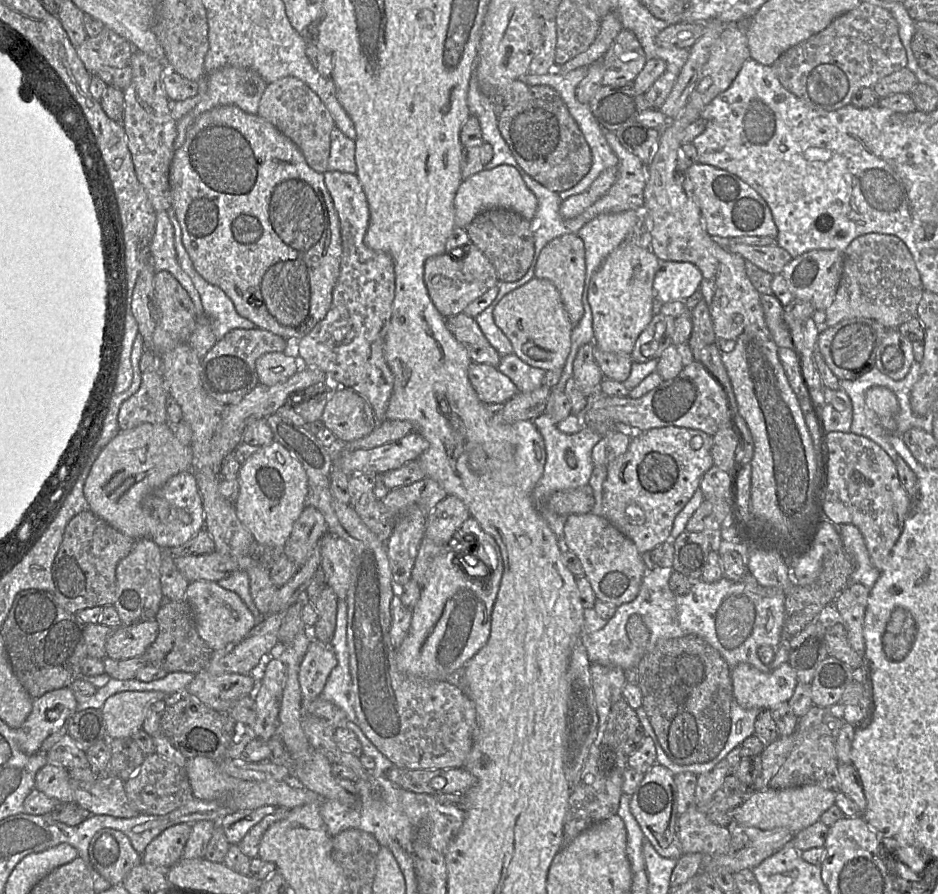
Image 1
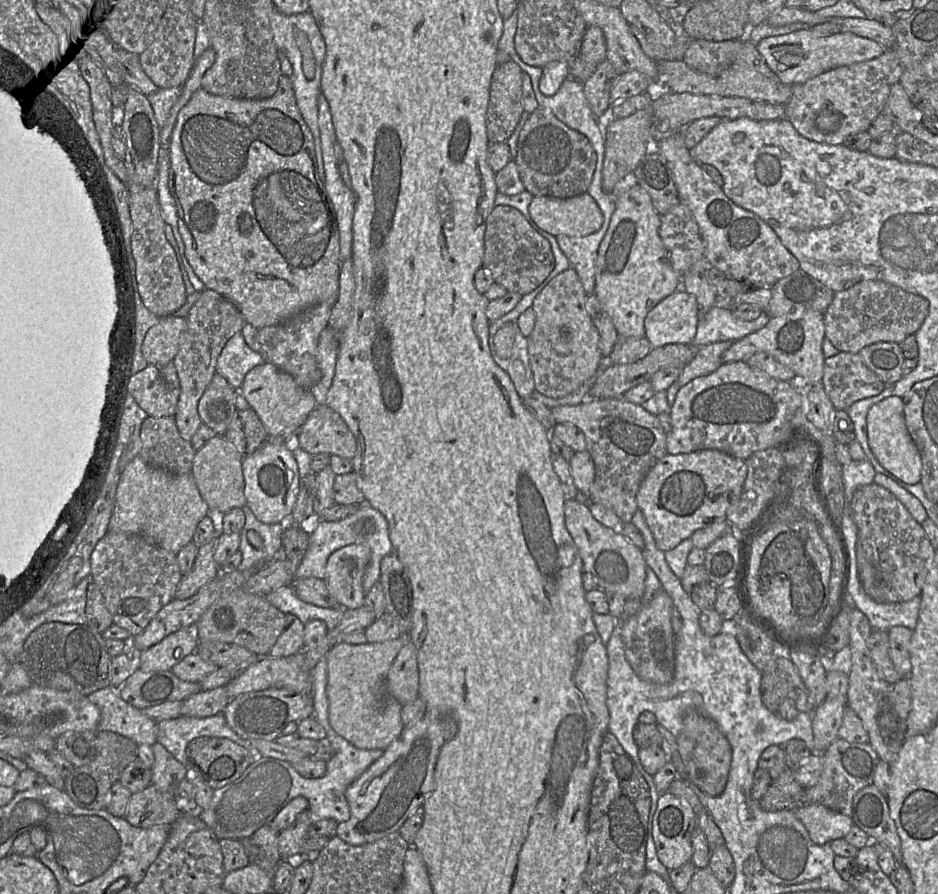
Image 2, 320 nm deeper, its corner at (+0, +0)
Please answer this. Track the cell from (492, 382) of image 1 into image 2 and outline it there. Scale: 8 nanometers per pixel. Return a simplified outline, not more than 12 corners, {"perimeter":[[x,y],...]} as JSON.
{"perimeter":[[623,397],[554,407],[585,436],[587,500],[631,522],[667,454],[657,416]]}

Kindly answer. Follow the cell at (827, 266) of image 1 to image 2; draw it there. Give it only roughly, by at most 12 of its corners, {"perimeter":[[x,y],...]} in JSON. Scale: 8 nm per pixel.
{"perimeter":[[822,313],[771,317],[734,341],[724,363],[765,352],[813,385],[822,382]]}

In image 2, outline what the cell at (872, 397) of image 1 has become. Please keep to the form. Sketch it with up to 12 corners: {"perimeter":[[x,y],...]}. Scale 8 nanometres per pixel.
{"perimeter":[[902,398],[867,413],[869,446],[907,484],[921,482],[921,456]]}

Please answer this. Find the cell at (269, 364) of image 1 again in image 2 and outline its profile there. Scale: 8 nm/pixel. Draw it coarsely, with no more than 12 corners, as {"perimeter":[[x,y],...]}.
{"perimeter":[[267,361],[240,392],[270,439],[293,437],[317,406]]}

